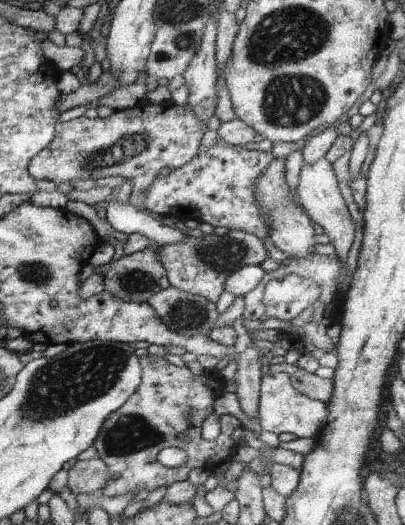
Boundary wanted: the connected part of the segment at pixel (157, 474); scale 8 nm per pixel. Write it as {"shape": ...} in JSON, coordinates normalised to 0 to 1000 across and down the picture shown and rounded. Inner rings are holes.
{"shape":[[[358,676],[346,682],[348,697],[353,699],[353,724],[346,730],[346,739],[336,749],[306,768],[304,775],[289,777],[284,785],[267,790],[267,798],[257,802],[247,830],[235,840],[235,855],[244,874],[254,876],[272,897],[272,914],[252,935],[249,943],[264,947],[289,947],[299,941],[341,941],[346,935],[378,935],[388,928],[415,926],[440,916],[457,916],[464,912],[467,899],[481,890],[501,890],[526,893],[541,890],[551,882],[573,878],[580,867],[580,836],[570,836],[575,821],[595,810],[590,798],[578,792],[556,789],[541,790],[546,808],[546,825],[528,840],[511,840],[496,832],[496,810],[511,798],[511,790],[526,787],[526,756],[541,756],[541,730],[526,733],[526,722],[499,714],[481,718],[481,710],[464,699],[437,699],[425,695],[417,688],[380,680],[378,676]],[[437,830],[457,830],[457,840],[442,840]],[[412,851],[432,851],[449,855],[462,863],[462,880],[437,890],[412,890],[400,886],[388,876],[388,865]]]}

